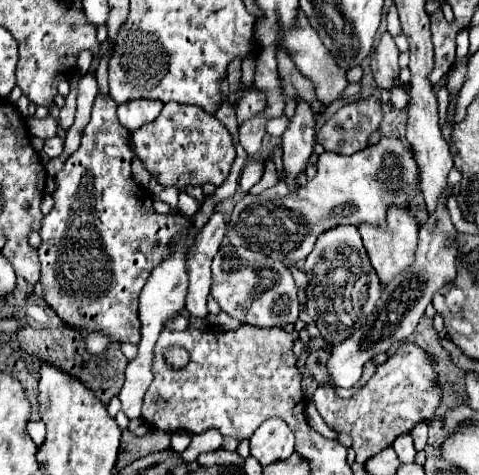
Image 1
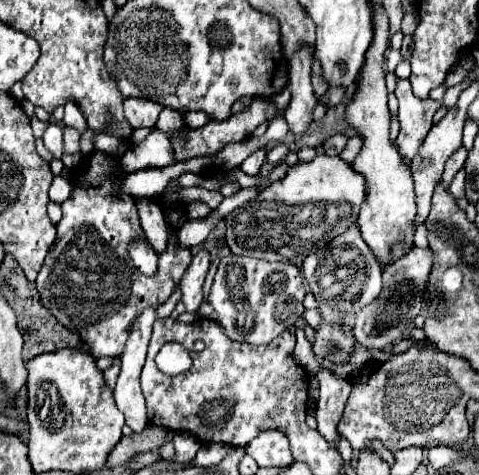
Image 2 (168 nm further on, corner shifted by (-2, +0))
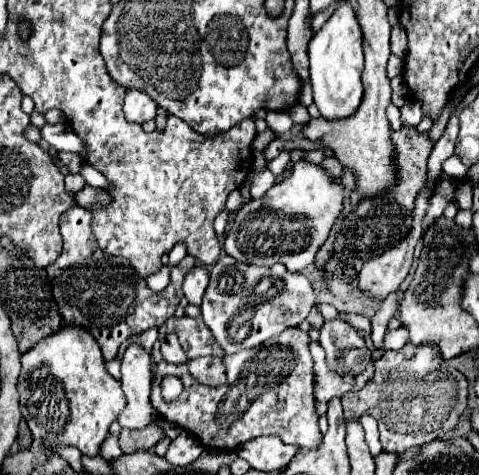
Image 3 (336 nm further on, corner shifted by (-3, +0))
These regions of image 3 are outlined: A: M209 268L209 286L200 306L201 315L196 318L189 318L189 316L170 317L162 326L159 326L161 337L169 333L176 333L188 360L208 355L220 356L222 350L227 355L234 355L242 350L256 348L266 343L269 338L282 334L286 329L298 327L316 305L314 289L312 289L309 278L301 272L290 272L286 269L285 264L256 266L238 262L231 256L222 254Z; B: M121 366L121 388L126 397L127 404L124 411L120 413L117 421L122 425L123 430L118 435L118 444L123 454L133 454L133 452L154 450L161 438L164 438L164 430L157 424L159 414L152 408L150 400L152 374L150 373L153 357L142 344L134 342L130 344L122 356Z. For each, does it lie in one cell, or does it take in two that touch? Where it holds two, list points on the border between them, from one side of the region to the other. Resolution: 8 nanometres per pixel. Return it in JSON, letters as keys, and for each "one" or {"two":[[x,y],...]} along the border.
{"A":{"two":[[201,315],[203,322],[222,349]]},"B":{"two":[[155,421],[148,423],[140,429],[123,428]]}}

